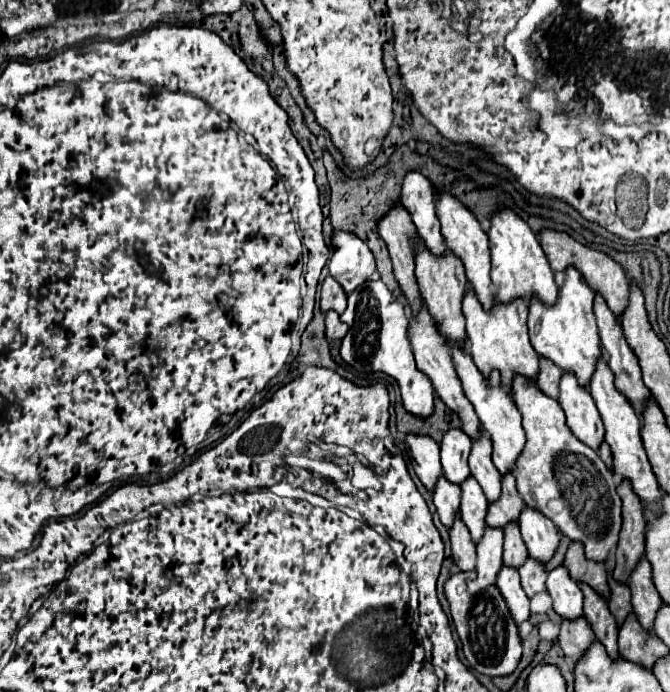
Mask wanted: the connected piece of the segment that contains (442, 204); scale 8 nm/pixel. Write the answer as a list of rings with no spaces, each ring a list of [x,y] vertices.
[[[439,193],[435,205],[437,205],[437,217],[441,221],[441,233],[445,237],[447,249],[451,253],[455,253],[455,257],[461,259],[461,263],[465,267],[465,273],[467,273],[467,279],[469,279],[479,303],[483,305],[485,311],[489,311],[495,305],[495,295],[493,295],[491,277],[489,277],[491,251],[489,251],[489,241],[487,241],[485,231],[481,229],[475,215],[465,205],[461,205],[451,193]]]

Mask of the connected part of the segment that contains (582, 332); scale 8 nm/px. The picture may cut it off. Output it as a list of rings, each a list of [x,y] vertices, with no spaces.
[[[575,269],[565,271],[565,281],[559,291],[559,303],[553,305],[553,309],[547,309],[545,305],[539,305],[539,301],[529,303],[529,335],[531,345],[535,351],[553,361],[563,373],[573,373],[581,387],[589,387],[591,377],[597,369],[597,361],[603,355],[595,313],[593,313],[593,301],[595,291],[589,289],[589,285],[583,281]]]

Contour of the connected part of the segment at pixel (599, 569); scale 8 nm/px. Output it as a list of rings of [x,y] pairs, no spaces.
[[[571,543],[571,547],[567,549],[563,565],[569,571],[571,579],[575,579],[577,583],[585,583],[585,585],[593,587],[605,601],[609,599],[611,589],[609,589],[609,583],[607,583],[605,565],[595,563],[595,561],[587,561],[581,545]]]

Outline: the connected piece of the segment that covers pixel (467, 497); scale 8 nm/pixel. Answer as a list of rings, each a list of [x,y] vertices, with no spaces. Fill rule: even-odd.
[[[469,477],[469,479],[461,485],[461,493],[463,493],[463,497],[461,497],[461,501],[463,501],[461,515],[463,515],[463,517],[461,517],[461,519],[463,519],[463,523],[467,525],[467,529],[471,531],[473,541],[479,543],[481,537],[483,537],[483,533],[485,533],[485,527],[487,527],[485,515],[487,515],[489,503],[487,503],[487,499],[483,497],[483,491],[479,489],[479,483],[477,483],[473,477]]]

